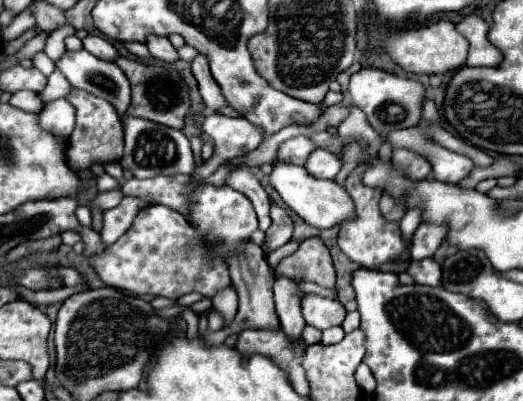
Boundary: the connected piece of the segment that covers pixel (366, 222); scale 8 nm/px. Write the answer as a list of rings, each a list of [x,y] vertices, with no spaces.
[[[365,166],[355,168],[345,180],[345,190],[349,192],[349,196],[355,202],[355,208],[357,208],[357,220],[353,220],[353,224],[343,224],[341,226],[341,230],[339,230],[339,248],[355,264],[359,264],[363,268],[377,268],[379,264],[395,260],[405,250],[405,246],[409,246],[409,244],[405,244],[401,240],[401,230],[399,230],[397,224],[385,224],[385,220],[381,220],[381,212],[379,212],[381,190],[365,188],[361,184],[361,172],[363,170],[365,170]]]

